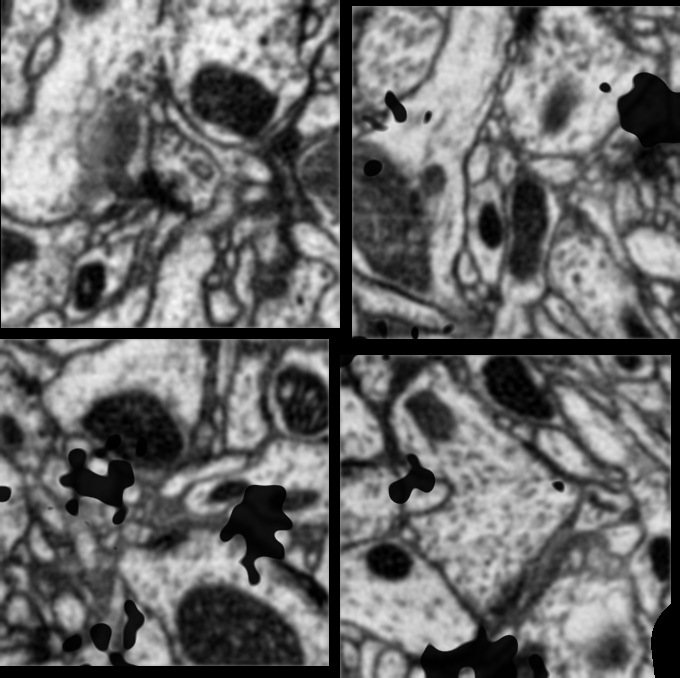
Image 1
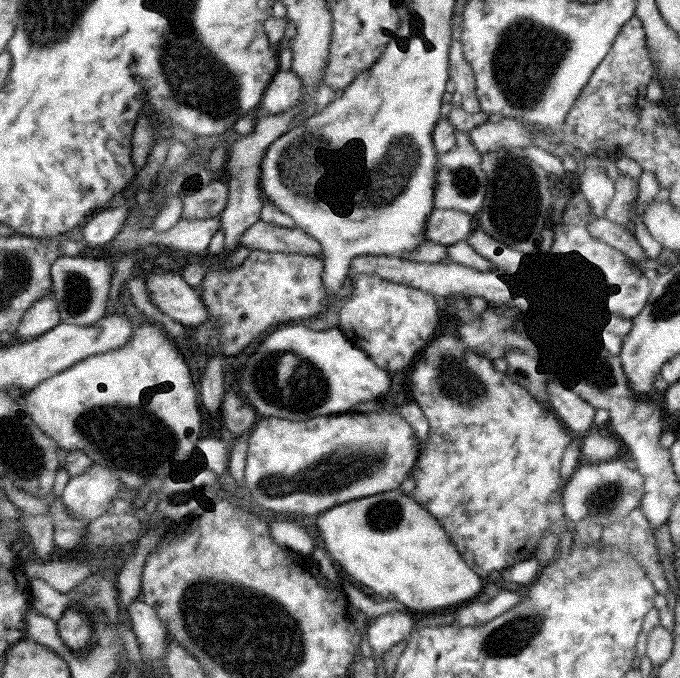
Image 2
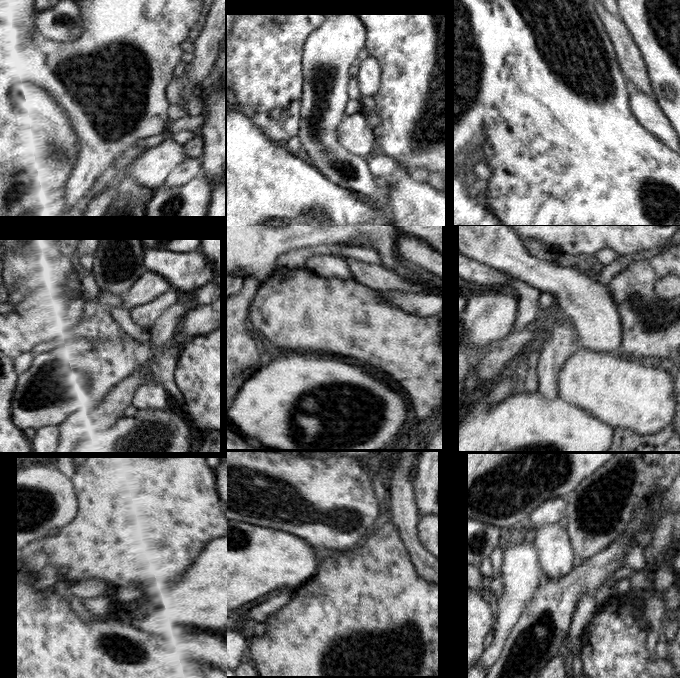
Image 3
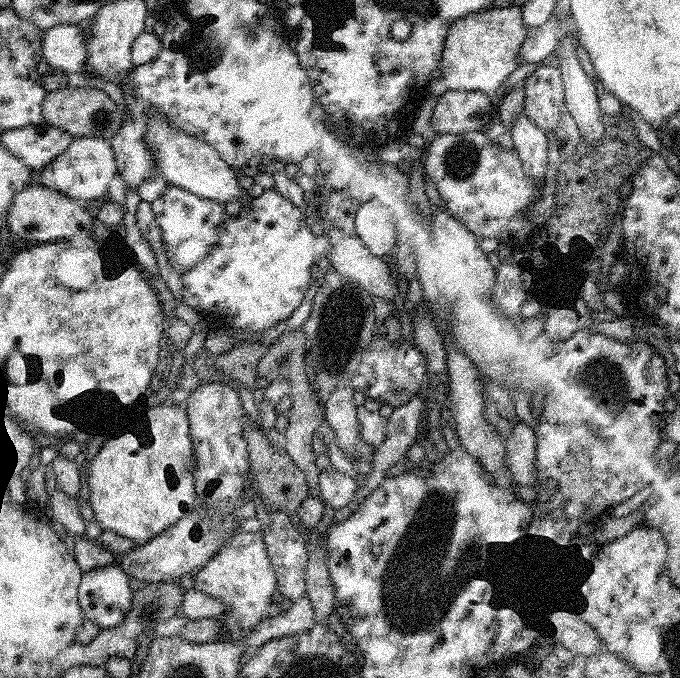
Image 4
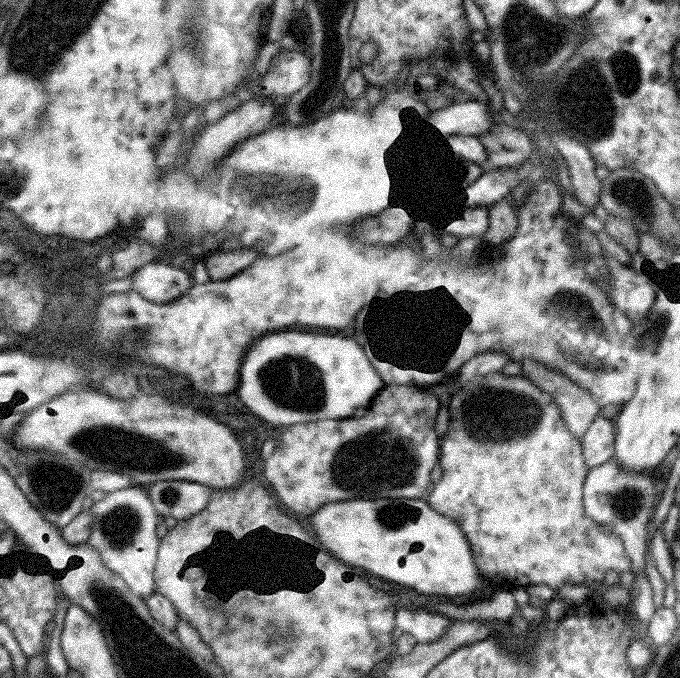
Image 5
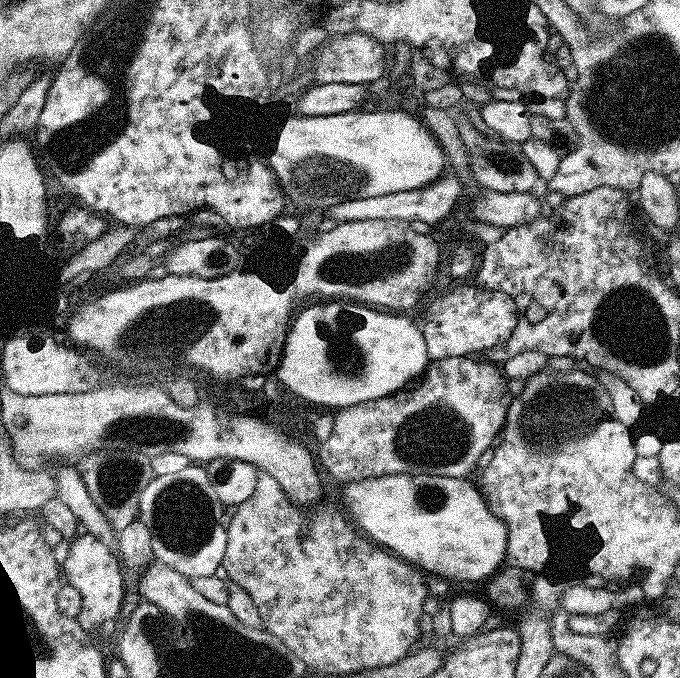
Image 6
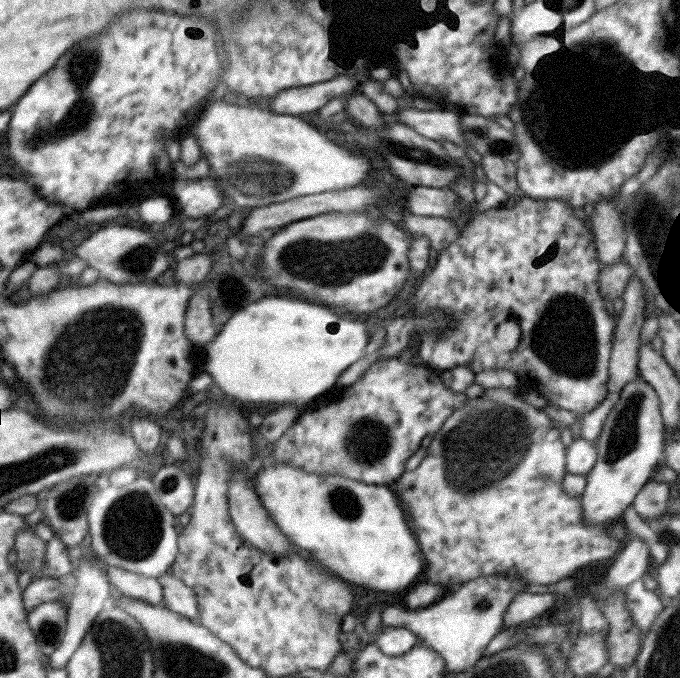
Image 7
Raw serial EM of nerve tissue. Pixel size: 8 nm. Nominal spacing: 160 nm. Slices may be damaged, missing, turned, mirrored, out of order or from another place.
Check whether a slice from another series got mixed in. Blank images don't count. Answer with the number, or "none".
4

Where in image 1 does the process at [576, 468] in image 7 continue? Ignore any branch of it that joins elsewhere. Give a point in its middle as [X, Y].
[556, 447]

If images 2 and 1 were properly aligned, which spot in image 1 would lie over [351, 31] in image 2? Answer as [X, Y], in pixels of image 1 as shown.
[405, 59]

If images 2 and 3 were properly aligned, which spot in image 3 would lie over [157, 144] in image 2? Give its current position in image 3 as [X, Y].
[483, 176]

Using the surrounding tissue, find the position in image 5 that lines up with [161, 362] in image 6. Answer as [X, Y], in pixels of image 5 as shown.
[108, 384]

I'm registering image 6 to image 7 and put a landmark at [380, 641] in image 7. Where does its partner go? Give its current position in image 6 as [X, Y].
[454, 624]

